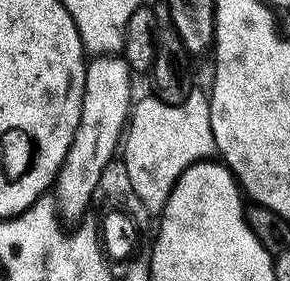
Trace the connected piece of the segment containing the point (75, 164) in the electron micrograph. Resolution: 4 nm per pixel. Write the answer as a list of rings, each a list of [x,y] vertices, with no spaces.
[[[120,54],[99,55],[88,60],[79,129],[75,129],[71,149],[67,149],[67,157],[59,169],[55,184],[57,205],[66,220],[80,220],[88,212],[85,210],[93,194],[98,194],[99,177],[103,177],[103,169],[107,169],[109,162],[118,154],[129,121],[131,104],[135,99],[129,78],[129,65]]]

